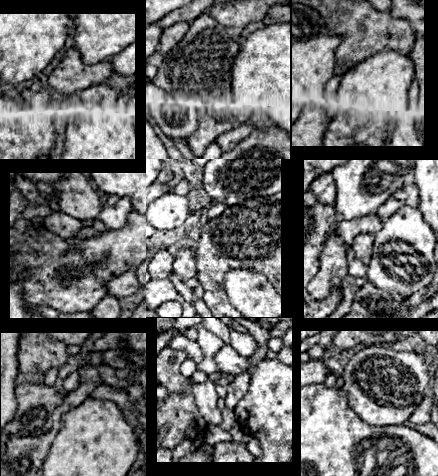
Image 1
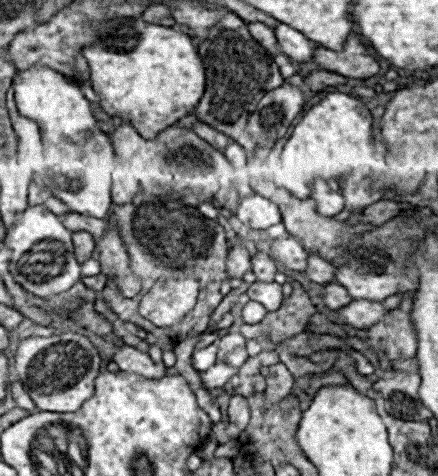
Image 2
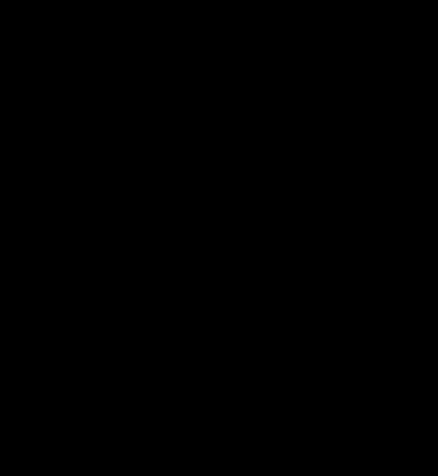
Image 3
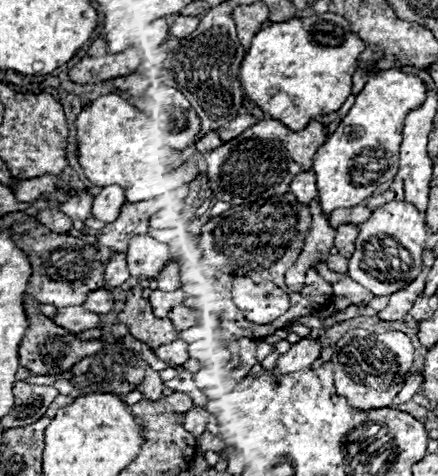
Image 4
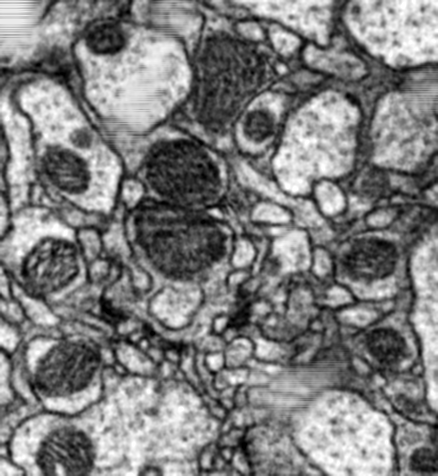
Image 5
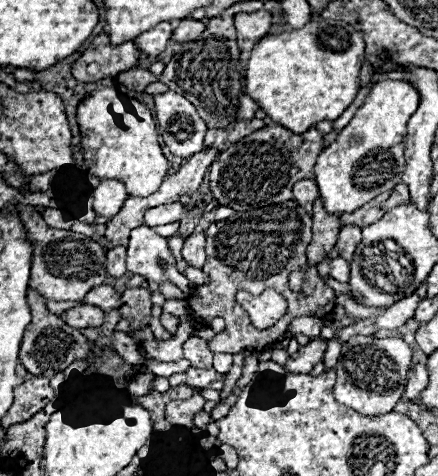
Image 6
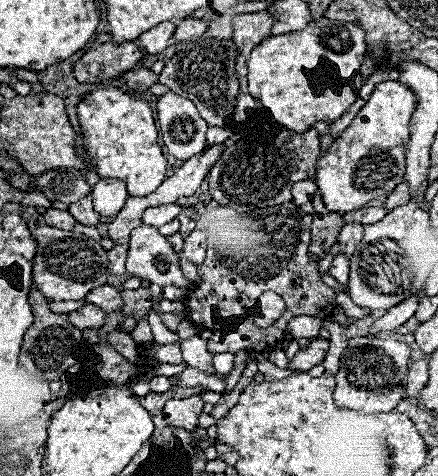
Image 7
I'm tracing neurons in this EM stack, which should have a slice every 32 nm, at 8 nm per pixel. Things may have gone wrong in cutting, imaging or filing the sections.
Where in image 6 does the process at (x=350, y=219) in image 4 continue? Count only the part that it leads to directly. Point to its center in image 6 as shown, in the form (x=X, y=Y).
(x=363, y=217)

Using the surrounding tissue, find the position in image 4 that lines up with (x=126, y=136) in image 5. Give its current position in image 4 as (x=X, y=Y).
(x=309, y=131)

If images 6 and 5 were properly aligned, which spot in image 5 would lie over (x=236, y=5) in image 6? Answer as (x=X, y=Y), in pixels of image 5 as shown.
(x=201, y=5)

